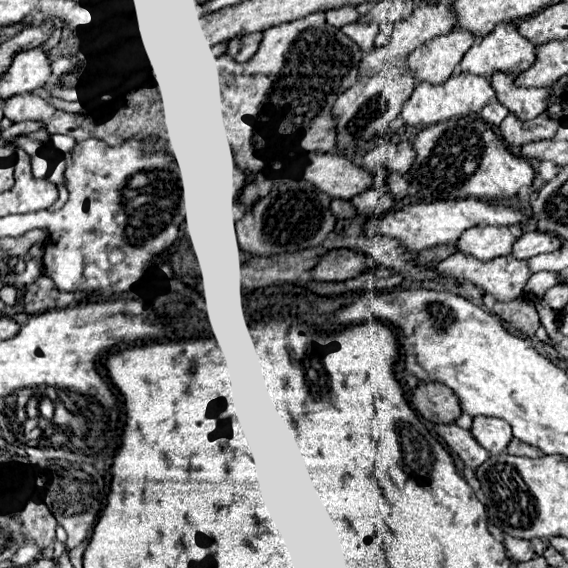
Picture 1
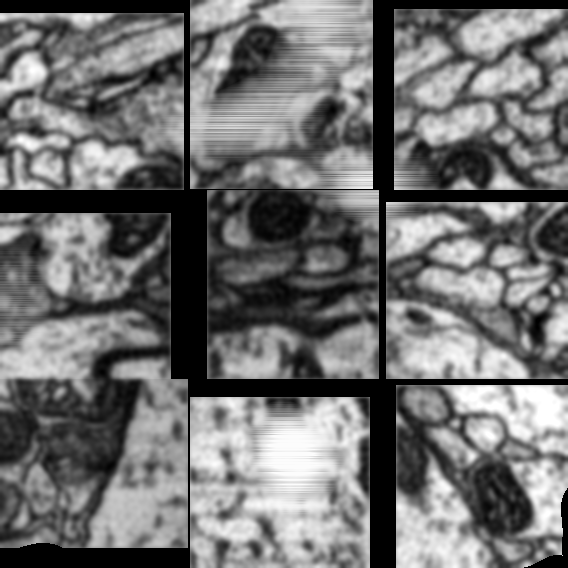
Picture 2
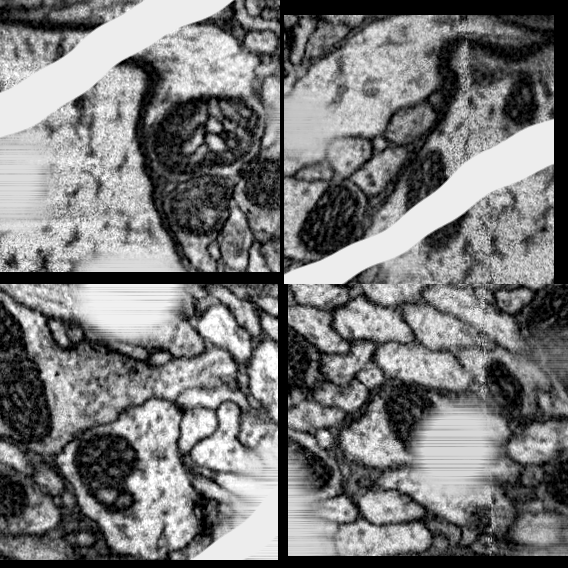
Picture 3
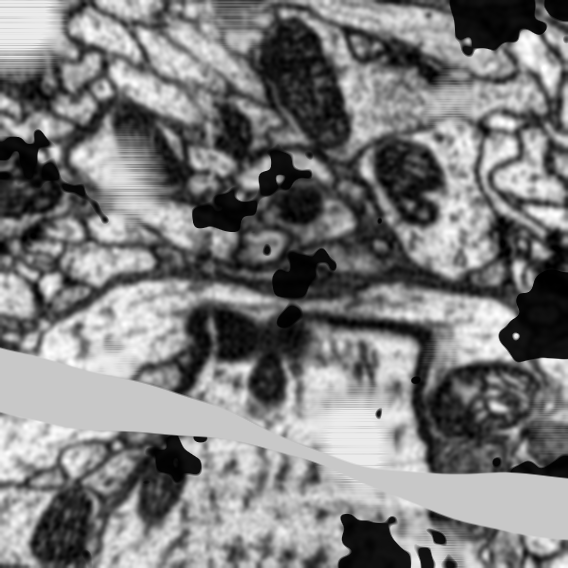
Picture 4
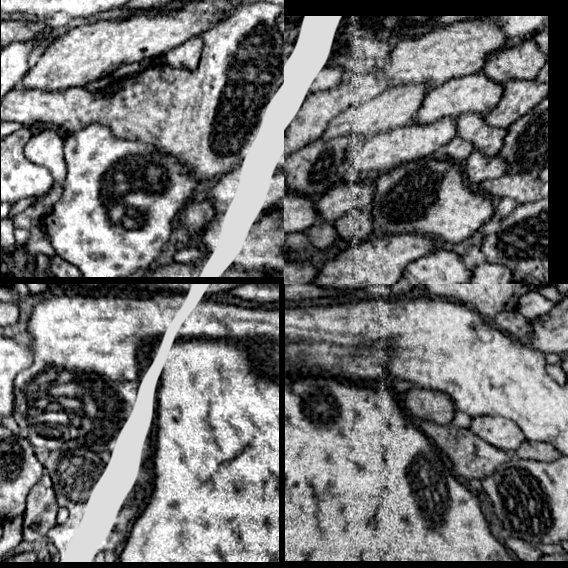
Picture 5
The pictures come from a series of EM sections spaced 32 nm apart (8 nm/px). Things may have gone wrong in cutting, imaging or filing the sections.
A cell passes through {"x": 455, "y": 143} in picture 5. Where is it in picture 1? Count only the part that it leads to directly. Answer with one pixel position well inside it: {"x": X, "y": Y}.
{"x": 492, "y": 114}

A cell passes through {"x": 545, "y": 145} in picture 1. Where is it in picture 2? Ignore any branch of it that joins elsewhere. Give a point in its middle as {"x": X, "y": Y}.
{"x": 566, "y": 177}

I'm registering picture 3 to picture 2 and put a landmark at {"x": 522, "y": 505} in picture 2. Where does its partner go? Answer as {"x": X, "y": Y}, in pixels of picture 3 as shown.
{"x": 311, "y": 227}

